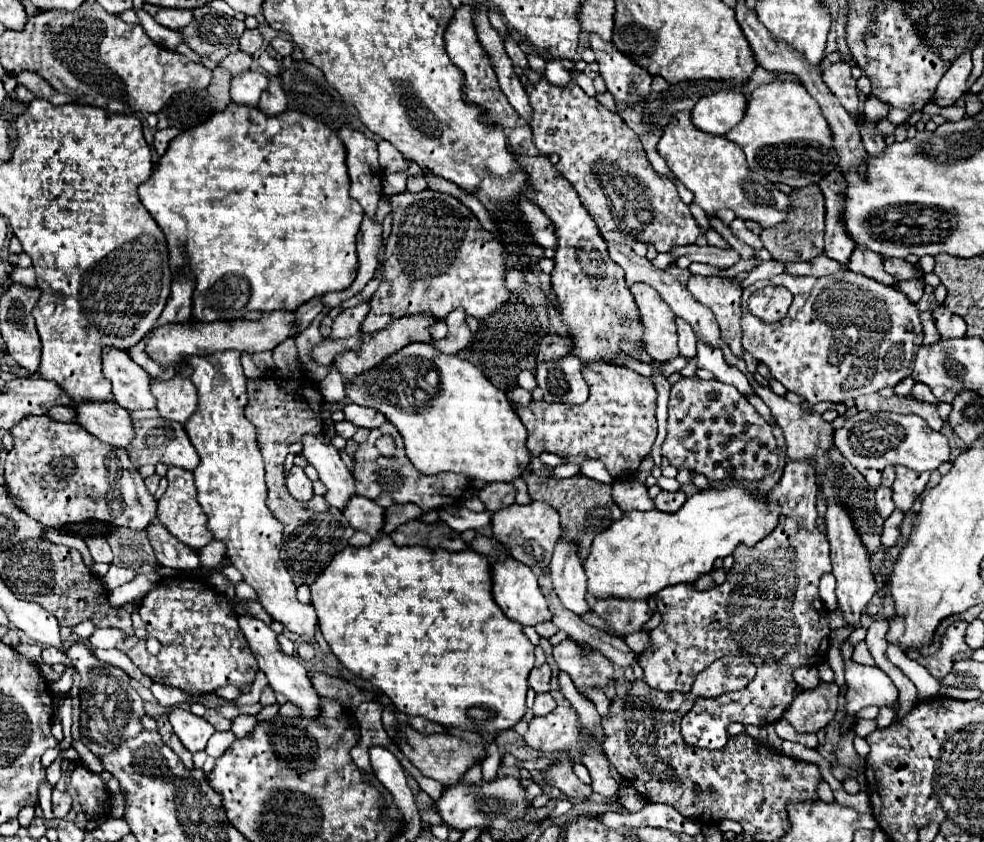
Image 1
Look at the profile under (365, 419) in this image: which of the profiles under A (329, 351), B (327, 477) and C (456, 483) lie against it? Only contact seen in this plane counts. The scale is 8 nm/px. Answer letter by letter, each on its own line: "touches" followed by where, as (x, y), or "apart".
A: apart
B: apart
C: touches (378, 425)

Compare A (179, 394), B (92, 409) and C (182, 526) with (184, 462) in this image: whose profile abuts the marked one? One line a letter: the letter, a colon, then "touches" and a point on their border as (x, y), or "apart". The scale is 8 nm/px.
A: touches (171, 420)
B: touches (133, 436)
C: touches (180, 467)

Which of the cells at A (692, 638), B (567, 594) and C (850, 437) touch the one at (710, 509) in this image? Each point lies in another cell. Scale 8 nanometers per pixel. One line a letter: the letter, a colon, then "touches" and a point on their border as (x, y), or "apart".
A: touches (768, 533)
B: touches (586, 577)
C: apart

